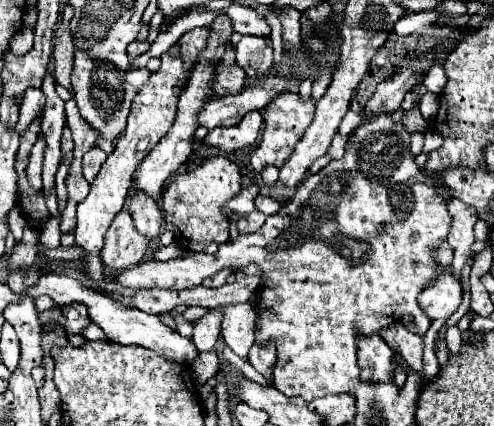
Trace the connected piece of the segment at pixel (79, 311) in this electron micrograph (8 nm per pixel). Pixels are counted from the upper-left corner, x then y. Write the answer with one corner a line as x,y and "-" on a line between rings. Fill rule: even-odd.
72,303
64,307
66,333
82,333
92,321
88,317
88,307
82,303

